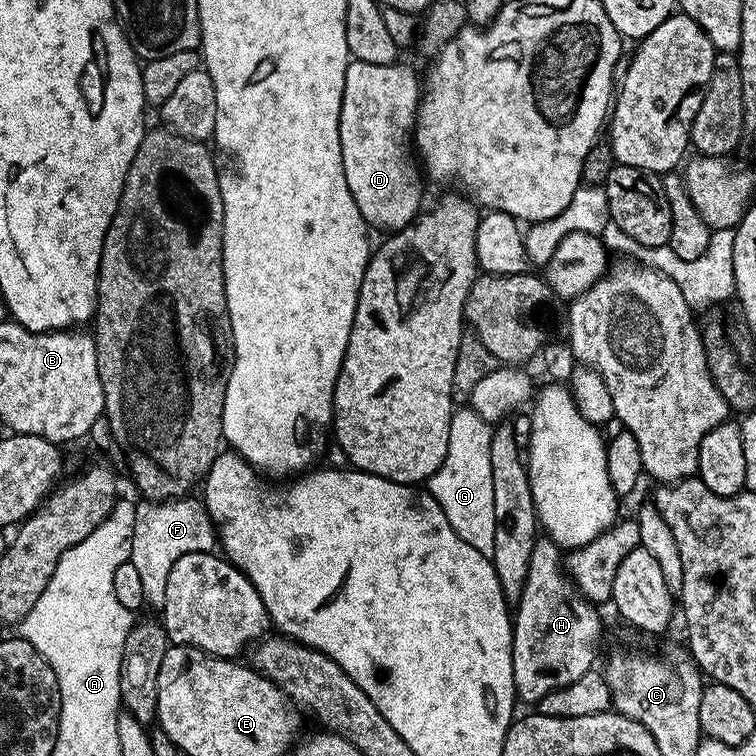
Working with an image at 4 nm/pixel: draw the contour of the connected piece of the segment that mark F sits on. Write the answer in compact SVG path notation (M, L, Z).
M195 496L175 500L135 503L134 535L131 538L131 558L134 570L141 577L145 603L156 610L163 609L170 569L180 556L190 553L212 552L216 546L216 526L205 510L203 501Z

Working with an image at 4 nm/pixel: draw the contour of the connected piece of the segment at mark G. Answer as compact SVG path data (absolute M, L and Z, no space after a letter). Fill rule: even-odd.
M460 406L452 413L450 422L450 442L446 446L446 458L442 466L426 482L426 491L434 497L438 506L442 506L442 514L446 514L446 522L454 526L458 538L462 538L474 550L491 557L494 550L494 486L490 479L490 442L493 425L486 423L470 406Z

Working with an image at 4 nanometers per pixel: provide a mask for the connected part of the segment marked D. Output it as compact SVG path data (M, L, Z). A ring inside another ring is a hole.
M352 60L346 70L340 111L346 186L350 186L364 221L373 229L381 228L384 234L408 227L422 211L420 199L424 196L425 181L414 155L416 110L421 95L421 77L416 77L415 70L403 62L374 66Z

